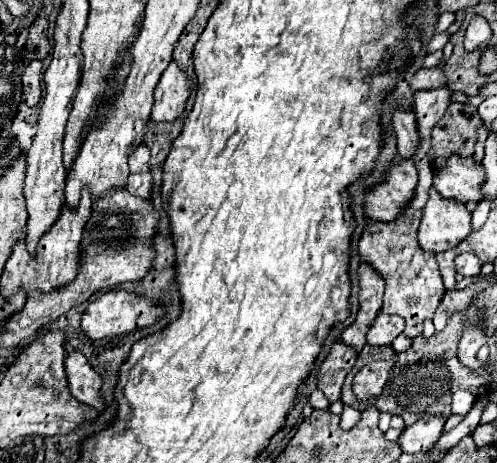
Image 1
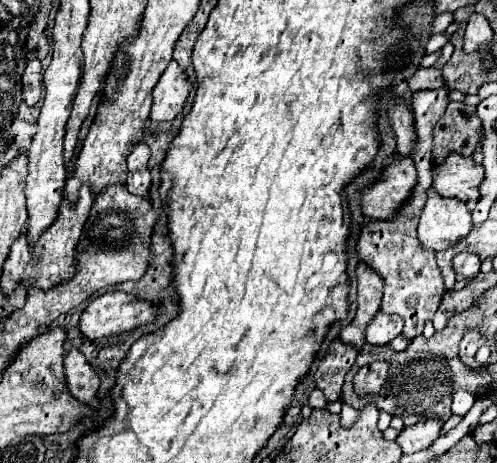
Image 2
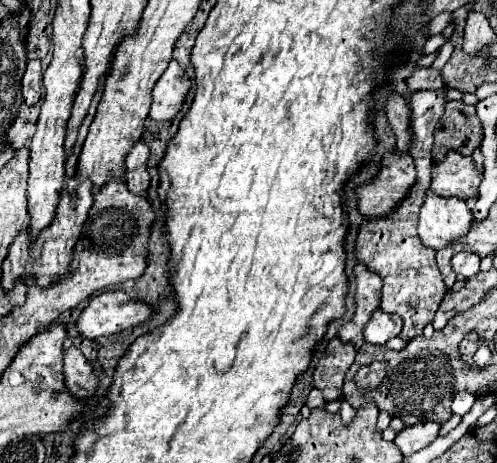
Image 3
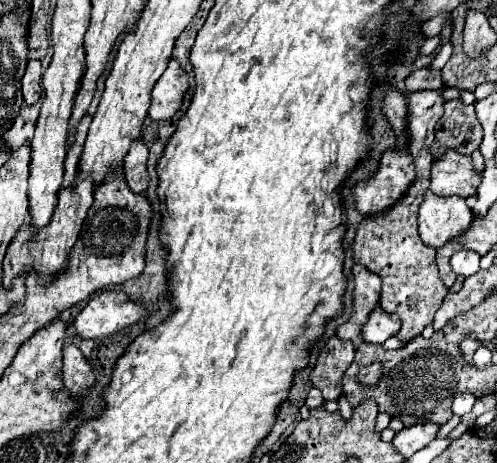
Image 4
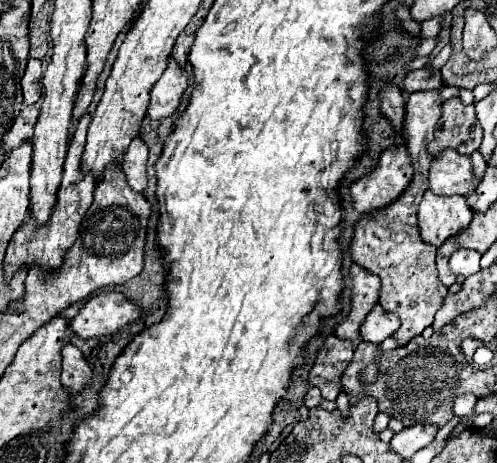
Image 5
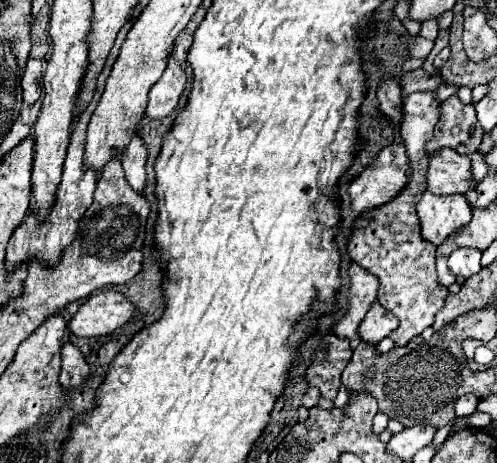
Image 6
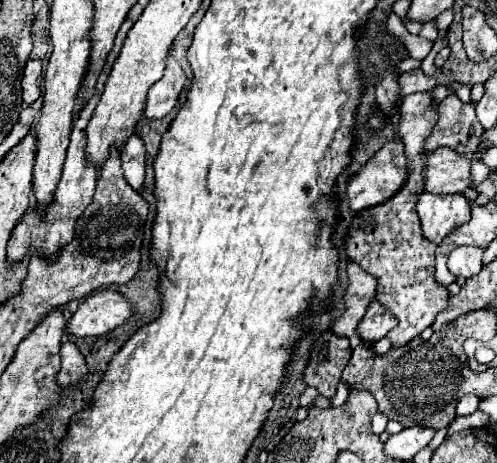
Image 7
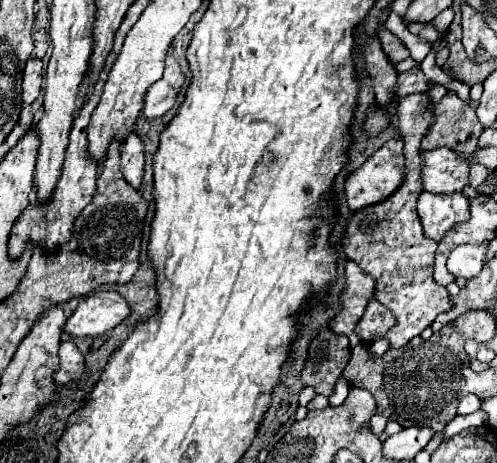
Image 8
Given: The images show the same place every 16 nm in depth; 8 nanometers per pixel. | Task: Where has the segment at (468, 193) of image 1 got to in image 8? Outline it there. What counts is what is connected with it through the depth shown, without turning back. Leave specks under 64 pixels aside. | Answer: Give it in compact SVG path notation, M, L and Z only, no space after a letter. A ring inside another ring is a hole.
M450 148L422 150L422 186L426 192L444 194L444 192L460 192L468 186L468 164L458 158Z

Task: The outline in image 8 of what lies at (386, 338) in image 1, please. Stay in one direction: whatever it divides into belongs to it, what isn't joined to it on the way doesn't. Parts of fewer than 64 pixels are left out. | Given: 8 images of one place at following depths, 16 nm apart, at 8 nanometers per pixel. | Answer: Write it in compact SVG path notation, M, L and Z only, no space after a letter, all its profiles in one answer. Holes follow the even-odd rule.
M368 300L366 312L360 318L360 322L356 324L354 332L362 338L362 340L370 340L372 336L382 336L386 330L390 330L396 324L392 312L388 312L388 308L384 308L384 304L380 304L378 300Z

